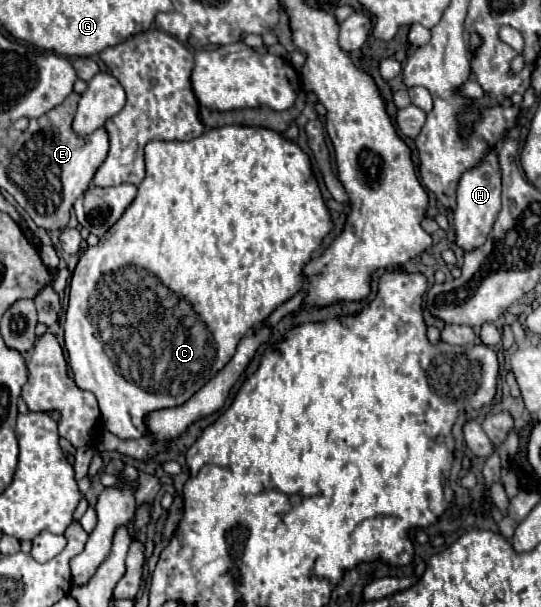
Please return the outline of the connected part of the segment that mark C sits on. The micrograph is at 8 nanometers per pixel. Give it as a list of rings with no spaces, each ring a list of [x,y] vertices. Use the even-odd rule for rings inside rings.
[[[225,125],[207,129],[191,141],[151,141],[145,147],[147,175],[139,185],[135,201],[127,207],[121,219],[99,239],[95,247],[87,247],[79,255],[79,263],[69,283],[69,307],[65,313],[65,349],[69,365],[79,389],[95,393],[101,409],[105,429],[121,439],[141,439],[145,435],[145,415],[163,407],[183,405],[195,391],[199,391],[217,371],[221,371],[235,353],[243,335],[261,325],[281,303],[301,291],[303,267],[315,251],[319,251],[325,235],[333,229],[329,211],[321,197],[317,179],[311,171],[309,157],[279,133],[261,127]]]

